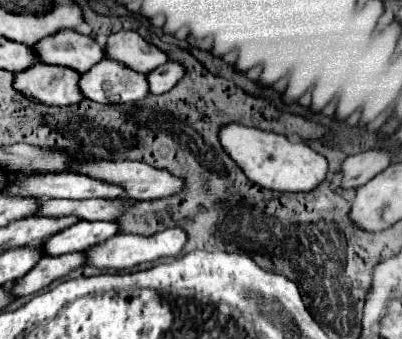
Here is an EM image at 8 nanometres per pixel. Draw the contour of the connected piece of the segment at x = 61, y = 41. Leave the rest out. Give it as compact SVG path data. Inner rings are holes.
M59 31L33 45L33 49L41 63L65 65L79 73L89 71L89 67L97 65L105 57L105 45L77 31Z

